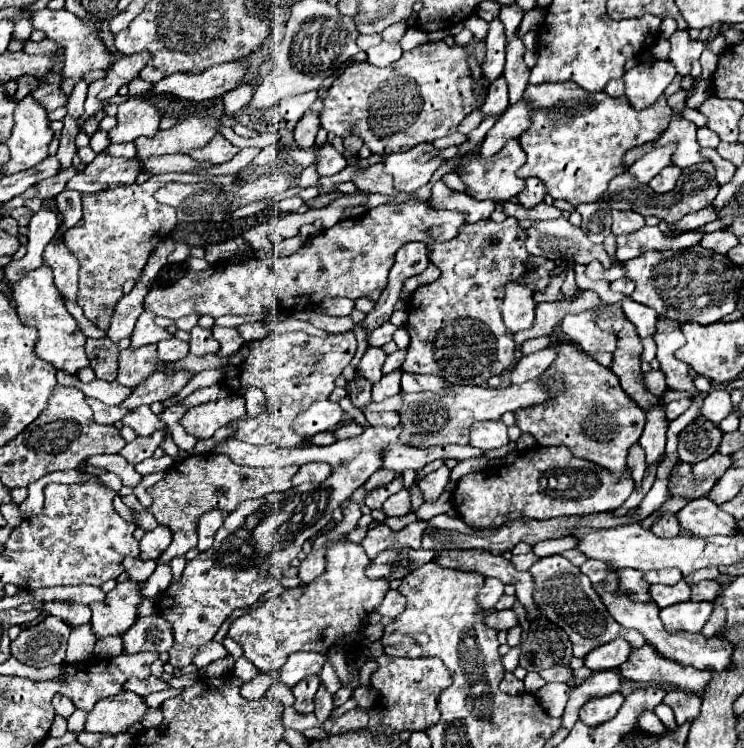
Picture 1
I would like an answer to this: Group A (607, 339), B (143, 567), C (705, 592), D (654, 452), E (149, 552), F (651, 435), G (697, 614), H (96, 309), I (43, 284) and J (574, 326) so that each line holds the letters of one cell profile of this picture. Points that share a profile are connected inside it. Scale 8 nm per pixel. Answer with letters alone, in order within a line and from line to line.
A J
B
C
D F
E
G
H
I

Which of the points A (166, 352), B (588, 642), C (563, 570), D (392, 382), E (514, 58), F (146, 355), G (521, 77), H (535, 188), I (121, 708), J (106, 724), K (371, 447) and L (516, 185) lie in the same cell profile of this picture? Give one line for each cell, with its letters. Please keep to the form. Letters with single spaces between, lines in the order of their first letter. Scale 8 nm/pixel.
A
B C
D
E G
F
H
I J
K
L

